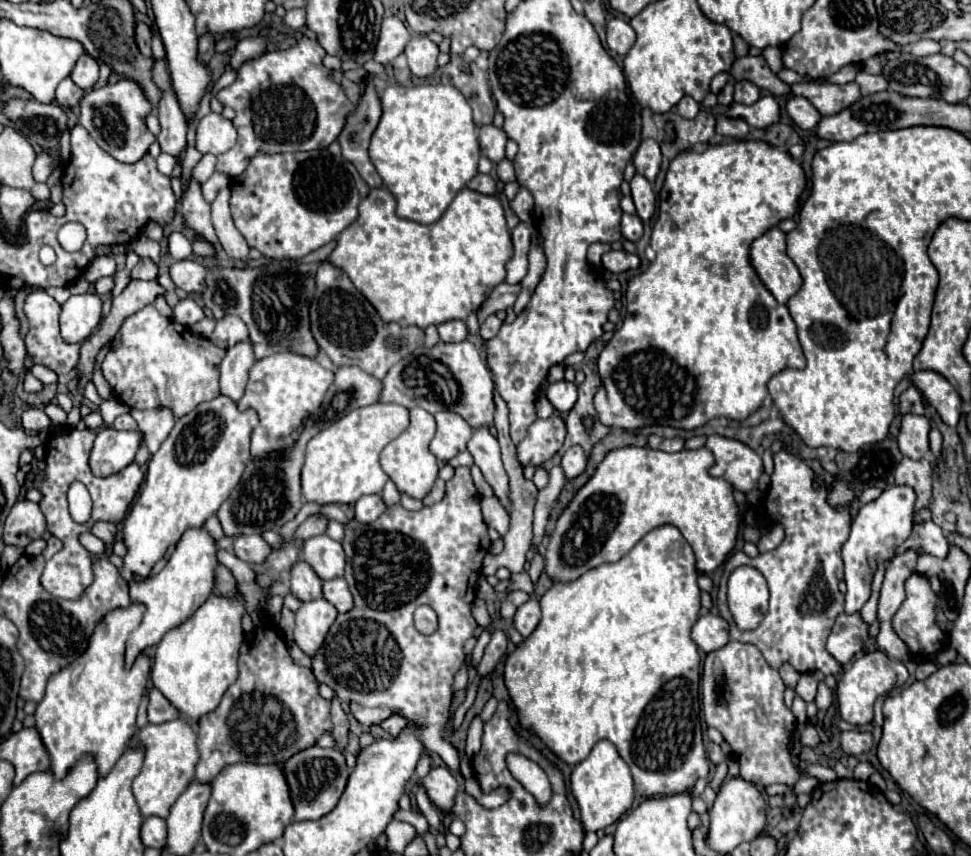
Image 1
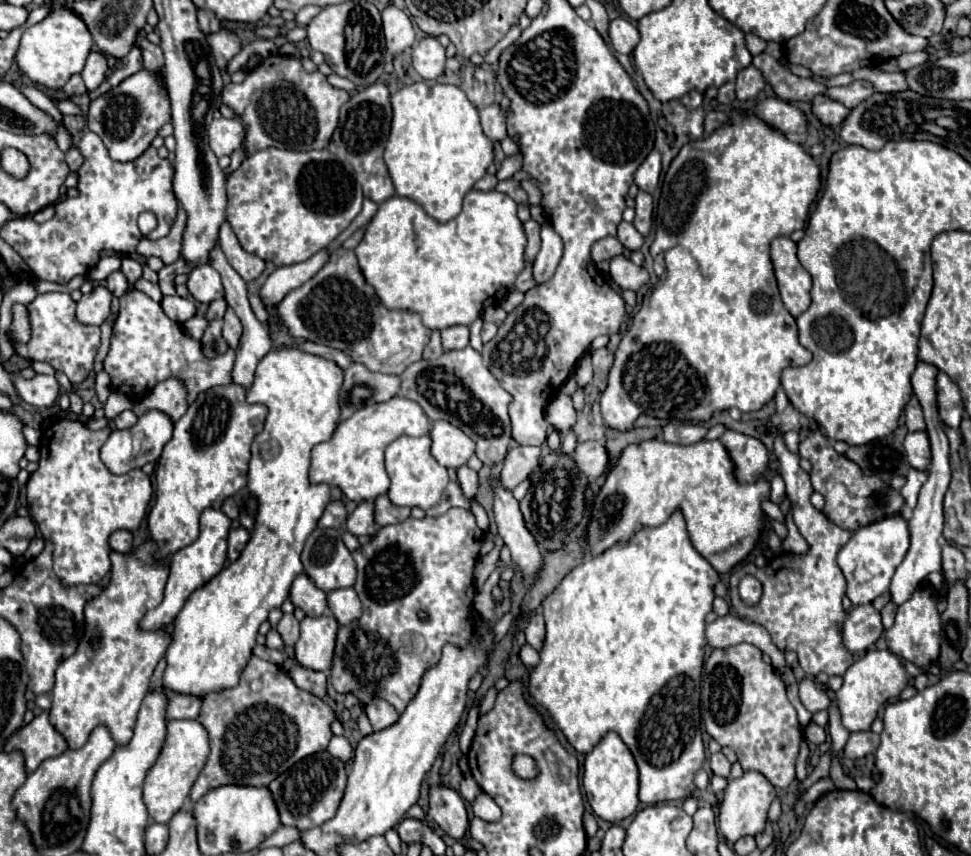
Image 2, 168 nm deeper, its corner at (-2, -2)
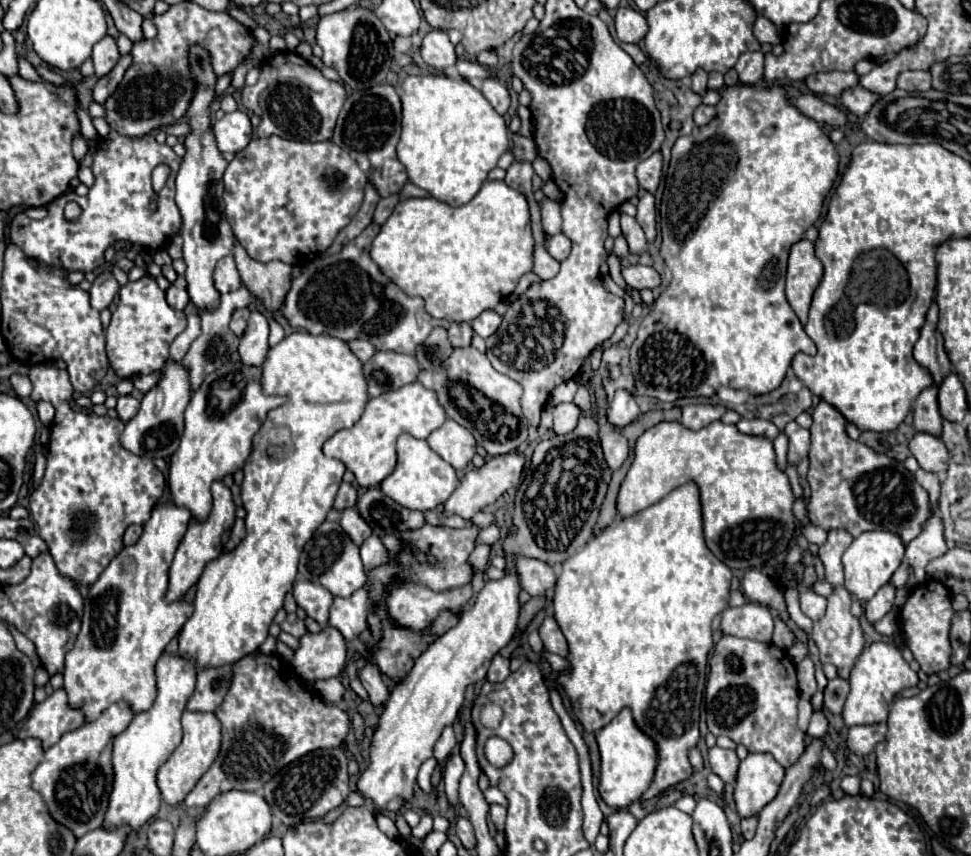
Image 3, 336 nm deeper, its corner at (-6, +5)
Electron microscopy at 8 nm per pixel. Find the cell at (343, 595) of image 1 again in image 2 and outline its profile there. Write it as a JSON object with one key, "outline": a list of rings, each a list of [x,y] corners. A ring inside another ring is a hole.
{"outline":[[[337,588],[327,592],[327,604],[339,624],[349,624],[361,616],[361,602],[353,588]]]}

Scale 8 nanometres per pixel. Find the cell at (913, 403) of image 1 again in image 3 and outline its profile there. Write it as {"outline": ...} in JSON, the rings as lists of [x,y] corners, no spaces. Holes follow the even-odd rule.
{"outline":[[[933,383],[931,387],[923,389],[917,401],[913,403],[913,421],[915,429],[919,433],[929,433],[933,437],[941,437],[941,423],[943,417],[939,415],[937,407],[937,385]]]}

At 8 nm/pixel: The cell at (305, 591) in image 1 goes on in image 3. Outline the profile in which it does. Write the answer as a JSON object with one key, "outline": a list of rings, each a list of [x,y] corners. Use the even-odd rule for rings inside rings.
{"outline":[[[297,581],[293,585],[293,597],[307,617],[315,619],[323,627],[327,625],[329,607],[333,603],[333,595],[327,589],[321,589],[321,585],[313,585],[311,581]]]}

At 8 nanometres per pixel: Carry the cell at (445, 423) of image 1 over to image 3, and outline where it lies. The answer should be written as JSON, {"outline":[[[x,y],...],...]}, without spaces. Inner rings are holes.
{"outline":[[[447,419],[443,427],[435,429],[427,437],[429,447],[439,453],[453,469],[465,469],[475,455],[473,435],[453,419]]]}

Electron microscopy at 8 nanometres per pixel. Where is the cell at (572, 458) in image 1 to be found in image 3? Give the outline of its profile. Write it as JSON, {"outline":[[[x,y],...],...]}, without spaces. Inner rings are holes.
{"outline":[[[619,431],[601,433],[601,447],[605,453],[605,461],[613,471],[617,471],[629,455],[629,443]]]}

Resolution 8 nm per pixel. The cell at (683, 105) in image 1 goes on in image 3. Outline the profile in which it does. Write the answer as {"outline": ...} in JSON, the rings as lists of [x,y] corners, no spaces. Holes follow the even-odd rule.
{"outline":[[[697,69],[693,75],[691,75],[693,83],[691,83],[691,89],[699,95],[703,95],[707,91],[707,73],[703,69]]]}

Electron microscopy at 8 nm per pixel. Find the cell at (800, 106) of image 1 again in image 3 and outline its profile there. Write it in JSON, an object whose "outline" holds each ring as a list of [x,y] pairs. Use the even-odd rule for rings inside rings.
{"outline":[[[857,87],[857,89],[849,89],[841,95],[841,101],[843,101],[843,107],[849,111],[849,113],[855,113],[859,117],[865,117],[871,107],[881,99],[881,95],[865,89],[865,87]]]}

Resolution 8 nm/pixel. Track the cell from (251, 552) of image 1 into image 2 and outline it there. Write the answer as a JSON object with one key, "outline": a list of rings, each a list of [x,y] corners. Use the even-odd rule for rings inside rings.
{"outline":[[[237,528],[237,530],[229,532],[229,560],[231,562],[235,562],[239,558],[245,544],[249,542],[249,538],[251,538],[251,534],[245,528]]]}

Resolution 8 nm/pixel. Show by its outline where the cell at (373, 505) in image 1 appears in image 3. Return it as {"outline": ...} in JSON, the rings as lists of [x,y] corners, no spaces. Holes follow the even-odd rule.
{"outline":[[[345,509],[341,513],[341,527],[357,547],[361,547],[363,541],[367,537],[371,537],[369,525],[365,525],[365,521],[361,521],[361,517],[357,517],[357,513],[353,513],[353,509]]]}

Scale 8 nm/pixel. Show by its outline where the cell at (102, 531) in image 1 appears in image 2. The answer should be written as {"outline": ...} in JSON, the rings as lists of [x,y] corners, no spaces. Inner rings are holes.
{"outline":[[[117,530],[109,536],[109,546],[111,550],[115,552],[121,552],[121,554],[127,554],[131,552],[131,542],[133,542],[133,536],[129,530]]]}

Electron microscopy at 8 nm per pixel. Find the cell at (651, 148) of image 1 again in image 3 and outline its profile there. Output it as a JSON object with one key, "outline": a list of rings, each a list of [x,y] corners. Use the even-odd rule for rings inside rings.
{"outline":[[[659,151],[637,165],[637,179],[645,191],[649,193],[657,191],[659,181],[661,181],[661,153]]]}

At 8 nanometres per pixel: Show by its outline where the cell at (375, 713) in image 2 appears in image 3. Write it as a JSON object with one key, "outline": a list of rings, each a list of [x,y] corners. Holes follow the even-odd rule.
{"outline":[[[367,663],[367,665],[361,669],[359,679],[361,679],[363,687],[367,689],[369,699],[371,699],[373,705],[379,705],[379,703],[383,703],[383,701],[387,699],[389,691],[387,691],[387,687],[385,687],[385,681],[383,681],[383,677],[381,677],[377,665]]]}

